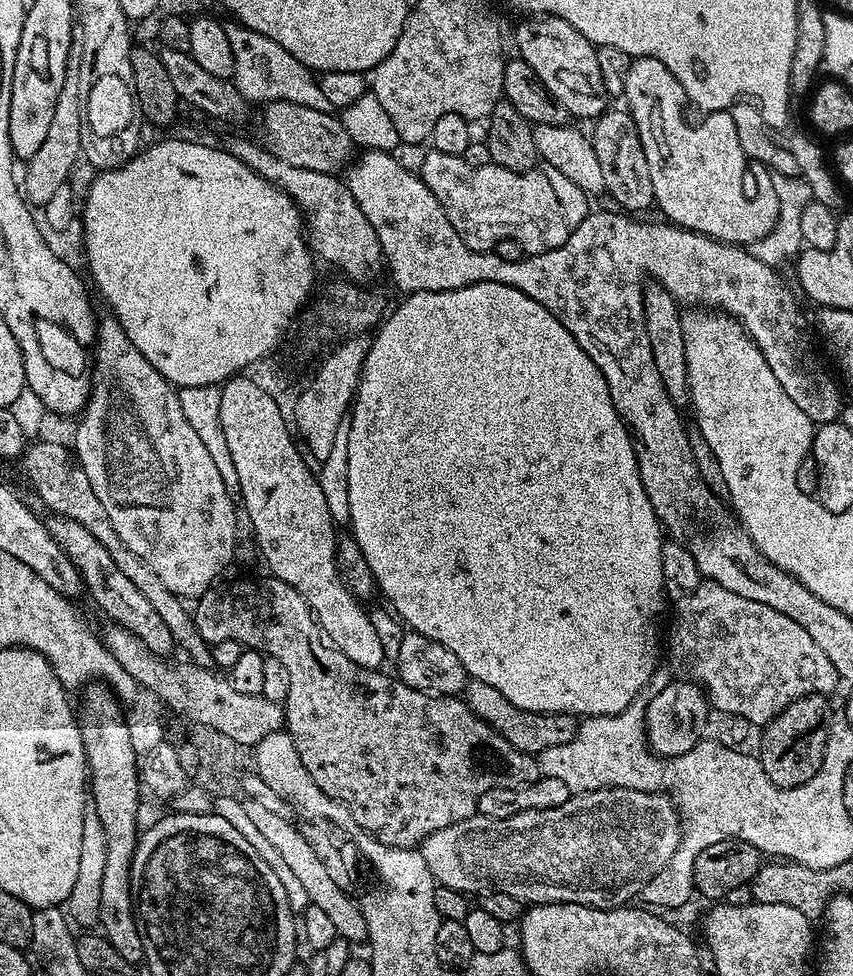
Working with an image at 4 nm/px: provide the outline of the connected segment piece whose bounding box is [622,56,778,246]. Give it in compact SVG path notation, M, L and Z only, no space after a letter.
M637 56L630 70L626 70L626 86L622 97L626 110L638 126L642 138L642 150L646 150L646 162L650 162L650 182L654 182L655 207L665 212L667 219L677 228L689 228L723 244L751 246L758 238L770 234L778 218L778 194L774 194L772 172L763 164L753 163L748 176L750 161L738 142L738 130L734 118L725 112L710 112L701 124L691 128L684 117L686 97L682 82L658 62L658 58Z

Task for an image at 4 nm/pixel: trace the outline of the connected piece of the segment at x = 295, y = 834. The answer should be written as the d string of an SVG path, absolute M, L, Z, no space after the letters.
M245 799L243 801L247 817L254 822L255 828L259 829L263 836L267 837L267 841L271 843L282 854L285 861L295 873L299 881L302 882L303 889L308 895L309 904L318 906L329 916L331 924L334 926L337 937L347 940L349 945L364 944L368 939L368 927L366 926L366 918L364 917L364 909L359 903L356 904L348 897L349 893L342 886L336 885L330 879L330 873L326 871L328 863L318 856L314 846L311 845L301 829L291 824L288 816L274 814L273 811L266 810L261 803L254 800Z

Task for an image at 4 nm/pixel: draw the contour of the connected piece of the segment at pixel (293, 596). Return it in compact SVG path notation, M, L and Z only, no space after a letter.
M273 576L266 578L256 578L254 580L240 580L237 584L224 584L213 586L208 591L203 592L195 601L196 610L191 613L193 622L205 642L211 646L218 642L227 640L237 640L248 650L262 650L265 656L276 656L282 666L286 666L290 677L290 694L282 705L284 723L286 730L292 735L294 746L298 750L298 756L302 758L302 766L306 766L306 774L330 798L334 798L338 803L346 805L351 823L361 832L368 832L378 842L386 846L395 848L415 848L419 849L420 843L434 830L442 830L442 826L454 826L454 822L462 822L466 818L477 815L476 807L486 794L486 790L495 788L523 788L526 784L532 784L539 780L540 765L537 757L532 754L519 752L506 738L502 738L486 722L479 718L468 709L463 699L454 696L431 696L425 692L414 690L406 686L395 675L387 676L387 671L374 668L363 668L358 666L358 662L350 662L342 650L338 650L332 645L332 639L322 631L320 625L316 623L308 603L286 582Z

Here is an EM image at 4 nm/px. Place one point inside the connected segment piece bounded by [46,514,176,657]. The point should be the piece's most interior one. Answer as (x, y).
(122, 601)

